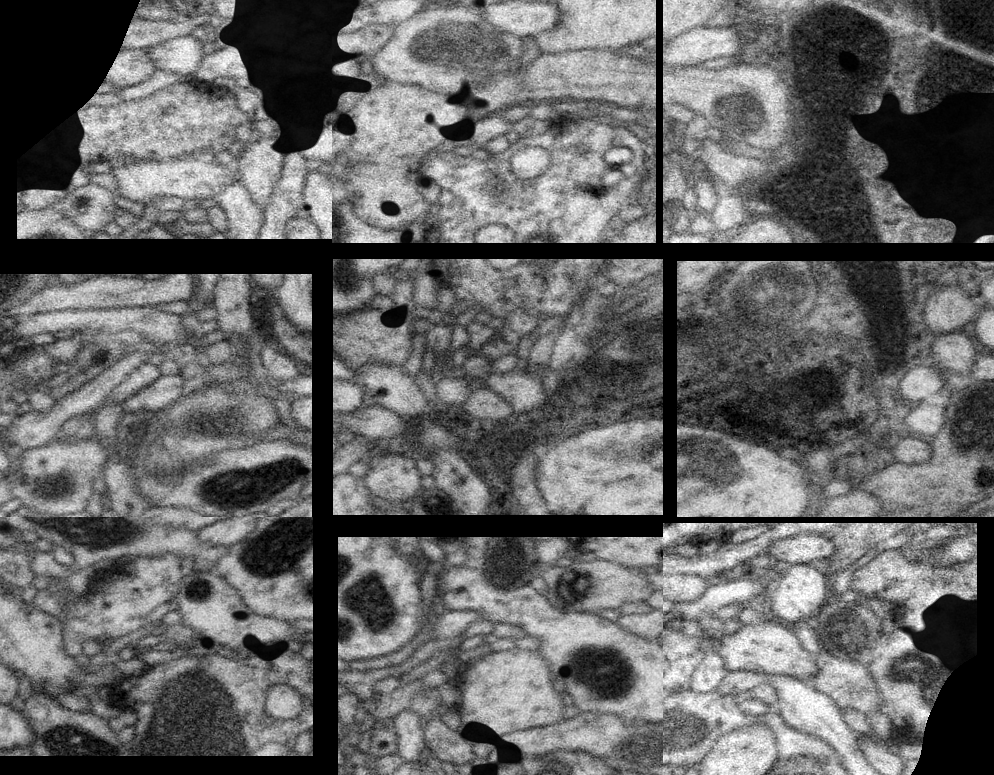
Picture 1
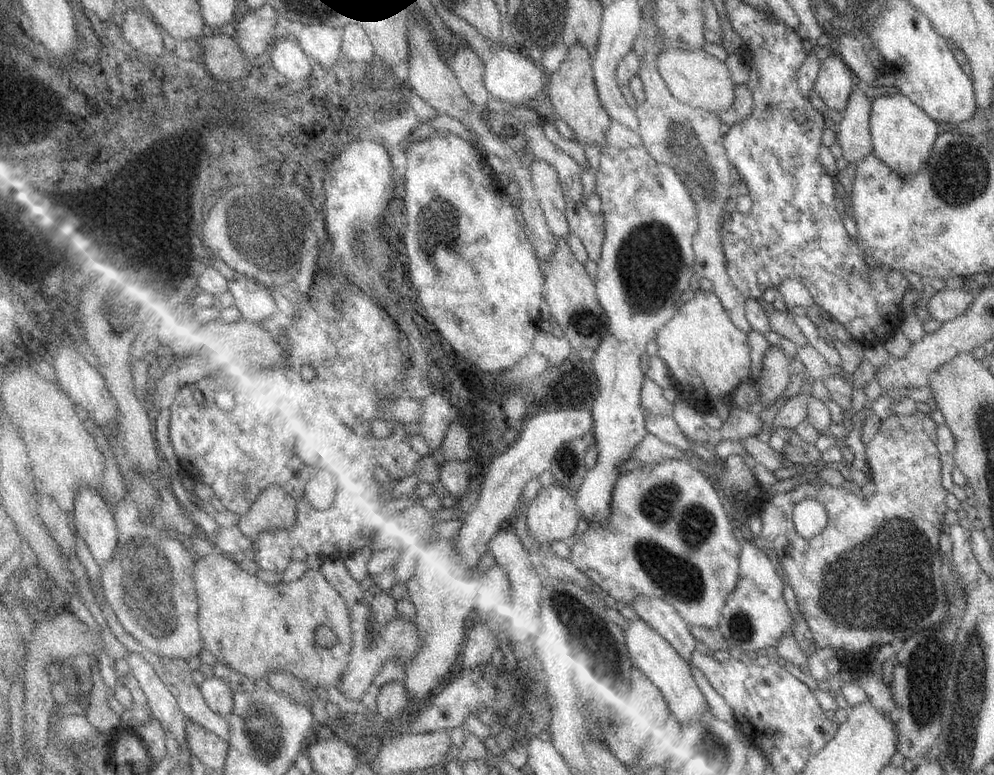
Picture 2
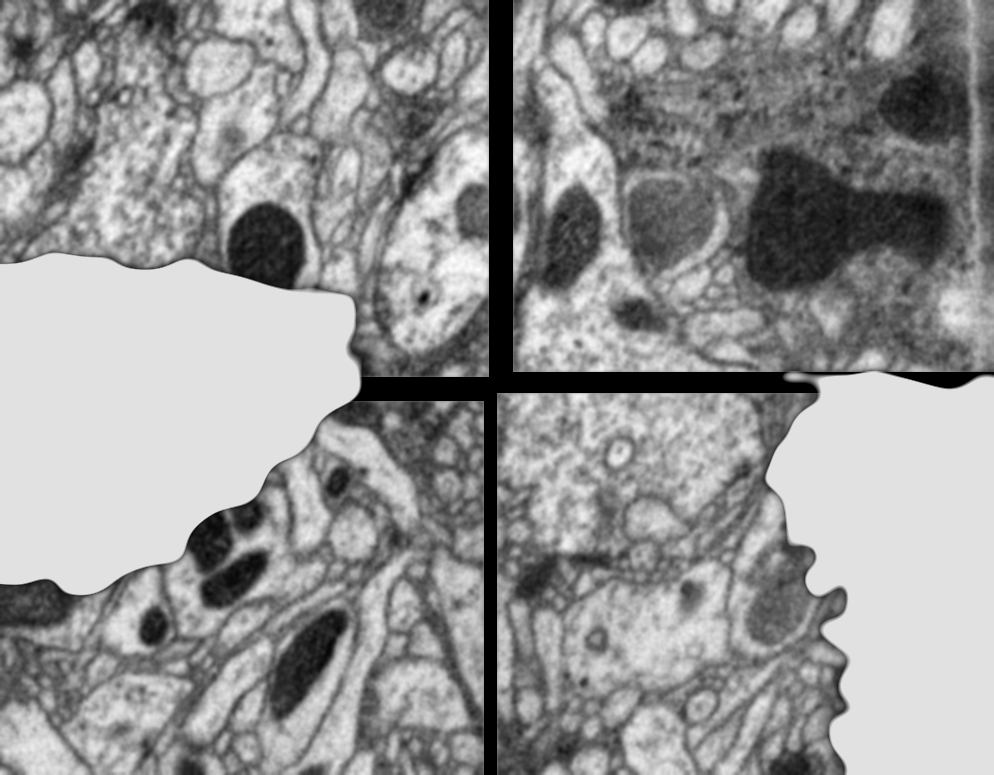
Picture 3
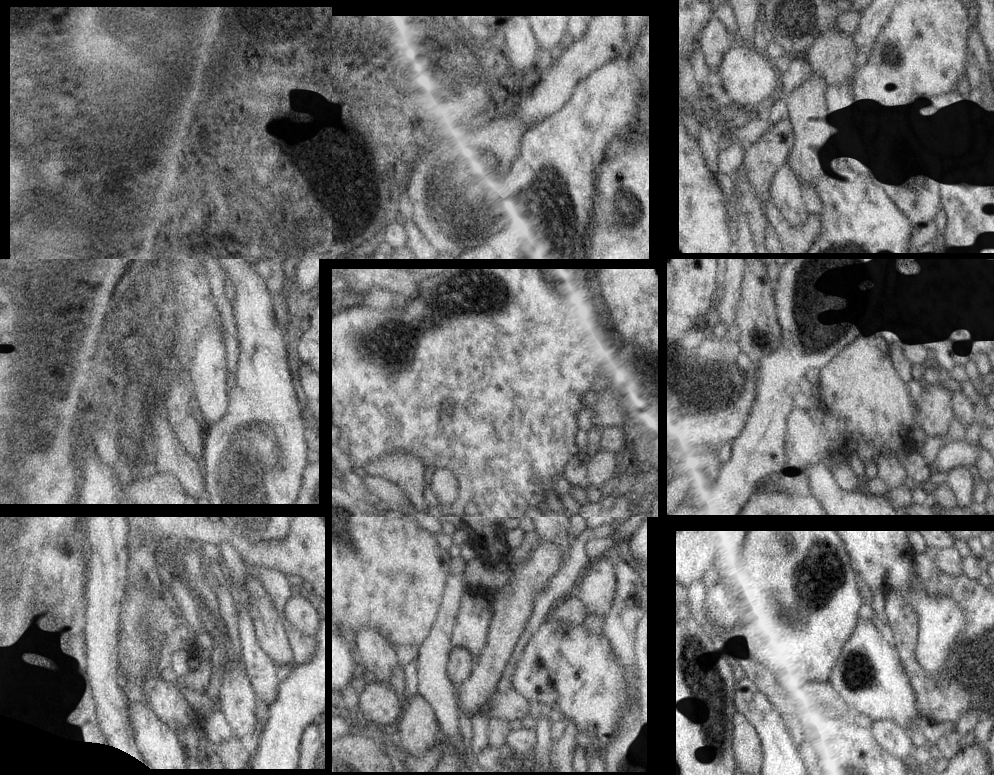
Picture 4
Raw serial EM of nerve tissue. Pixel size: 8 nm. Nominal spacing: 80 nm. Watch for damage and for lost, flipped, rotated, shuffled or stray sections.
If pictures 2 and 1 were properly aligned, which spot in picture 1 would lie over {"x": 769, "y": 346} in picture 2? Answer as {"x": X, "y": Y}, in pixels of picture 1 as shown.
{"x": 481, "y": 757}

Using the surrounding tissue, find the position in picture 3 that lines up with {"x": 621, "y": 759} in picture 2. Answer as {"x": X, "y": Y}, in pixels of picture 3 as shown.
{"x": 288, "y": 761}

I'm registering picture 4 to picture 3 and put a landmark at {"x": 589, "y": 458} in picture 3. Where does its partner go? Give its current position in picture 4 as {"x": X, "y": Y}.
{"x": 473, "y": 418}

